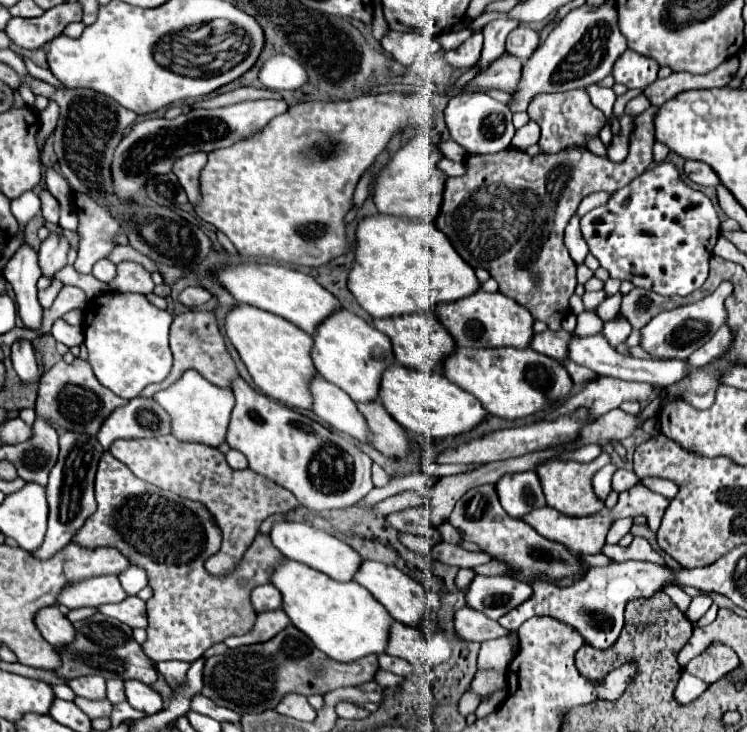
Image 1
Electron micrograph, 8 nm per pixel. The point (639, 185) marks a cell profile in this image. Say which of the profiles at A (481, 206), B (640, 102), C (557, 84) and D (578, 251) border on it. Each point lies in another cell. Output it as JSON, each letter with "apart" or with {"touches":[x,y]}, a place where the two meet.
{"A":{"touches":[633,178]},"B":"apart","C":"apart","D":{"touches":[583,235]}}

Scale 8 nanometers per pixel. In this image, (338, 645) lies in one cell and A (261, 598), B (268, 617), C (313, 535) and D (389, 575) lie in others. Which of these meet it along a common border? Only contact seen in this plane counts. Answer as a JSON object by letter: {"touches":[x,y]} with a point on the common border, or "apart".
{"A":{"touches":[279,592]},"B":{"touches":[286,614]},"C":{"touches":[319,571]},"D":{"touches":[375,598]}}

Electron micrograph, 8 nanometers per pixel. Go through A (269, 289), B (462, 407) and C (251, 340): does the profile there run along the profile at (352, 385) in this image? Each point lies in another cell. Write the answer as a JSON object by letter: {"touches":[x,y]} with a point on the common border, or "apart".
{"A":{"touches":[325,320]},"B":{"touches":[381,379]},"C":{"touches":[312,358]}}

